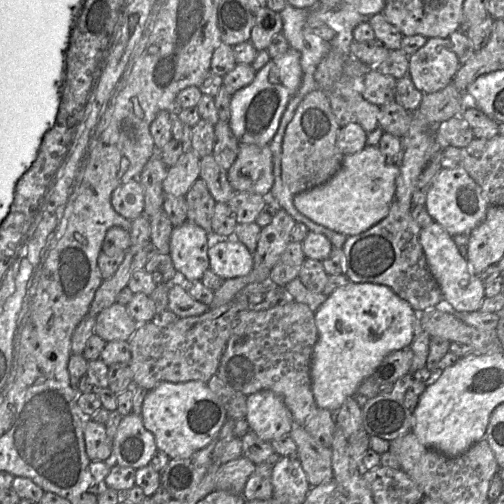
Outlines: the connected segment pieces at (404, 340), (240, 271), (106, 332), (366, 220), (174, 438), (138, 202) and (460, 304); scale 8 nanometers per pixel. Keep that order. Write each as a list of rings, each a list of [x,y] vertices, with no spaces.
[[[354,283],[336,288],[315,310],[317,341],[313,348],[310,366],[311,389],[318,408],[335,413],[348,397],[355,396],[360,383],[391,352],[407,348],[415,338],[416,311],[390,287],[374,283]]]
[[[213,239],[208,248],[209,268],[222,279],[248,275],[254,258],[248,248],[237,239]]]
[[[115,302],[96,316],[94,334],[106,342],[129,341],[136,328],[127,305]]]
[[[365,145],[358,153],[345,155],[339,170],[326,183],[295,195],[294,207],[331,230],[346,236],[360,234],[388,215],[399,172],[399,166],[389,160],[378,145]]]
[[[199,380],[187,382],[161,382],[145,396],[142,404],[141,418],[144,427],[153,434],[157,450],[168,455],[170,459],[187,458],[206,447],[219,434],[228,419],[225,407],[220,399],[208,388],[207,383]]]
[[[130,180],[116,188],[111,197],[114,210],[128,220],[134,220],[144,211],[143,186],[138,180]]]
[[[436,221],[421,227],[420,243],[424,250],[430,271],[438,282],[445,303],[455,314],[479,311],[485,299],[485,285],[474,274],[468,260],[459,252],[452,236]]]

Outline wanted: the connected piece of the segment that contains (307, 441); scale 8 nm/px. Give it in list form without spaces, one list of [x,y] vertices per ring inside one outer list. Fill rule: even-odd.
[[[294,424],[290,431],[295,441],[298,459],[306,474],[310,489],[333,480],[332,450],[318,443],[305,429]]]

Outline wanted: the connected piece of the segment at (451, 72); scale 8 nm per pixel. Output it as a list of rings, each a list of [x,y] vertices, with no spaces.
[[[426,38],[425,44],[409,55],[408,76],[423,94],[430,94],[452,83],[461,64],[448,38]]]

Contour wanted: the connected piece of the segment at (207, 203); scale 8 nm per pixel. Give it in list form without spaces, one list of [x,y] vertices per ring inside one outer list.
[[[199,178],[189,188],[186,196],[187,220],[212,234],[212,217],[216,201],[209,192],[206,182]]]

